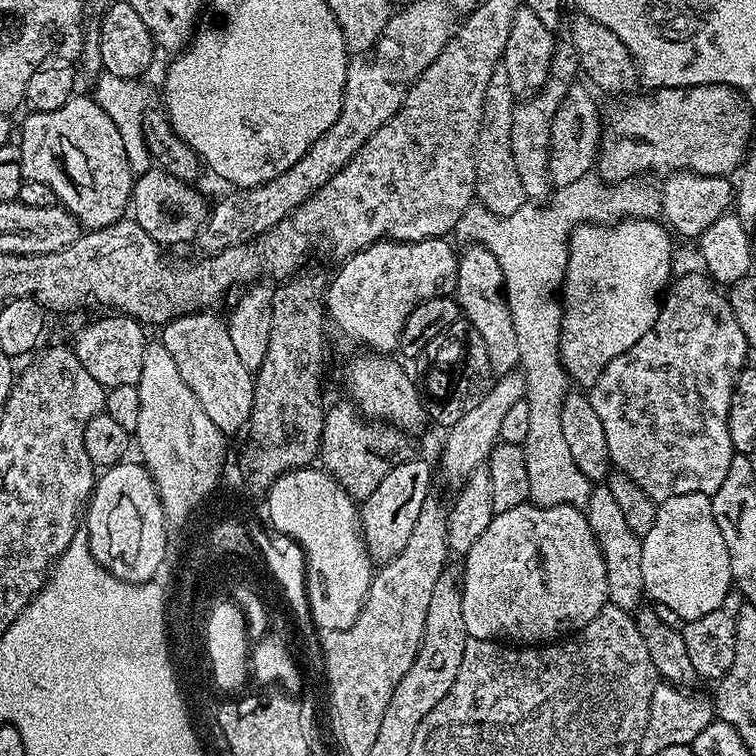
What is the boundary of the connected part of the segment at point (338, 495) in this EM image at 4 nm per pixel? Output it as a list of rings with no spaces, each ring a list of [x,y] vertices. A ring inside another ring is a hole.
[[[316,466],[284,472],[267,490],[267,498],[271,527],[296,540],[304,552],[313,625],[324,632],[346,630],[358,618],[374,575],[373,561],[360,537],[357,501],[342,490],[338,481]]]

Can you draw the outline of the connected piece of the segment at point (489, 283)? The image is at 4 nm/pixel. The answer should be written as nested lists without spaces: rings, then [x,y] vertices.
[[[474,244],[465,247],[465,249],[465,252],[461,251],[458,256],[458,278],[456,279],[456,290],[454,295],[457,304],[460,306],[463,319],[465,321],[468,319],[469,322],[472,323],[471,331],[475,333],[475,335],[480,336],[482,338],[482,342],[486,342],[486,355],[490,358],[490,370],[492,371],[493,377],[499,378],[501,376],[508,375],[511,372],[517,371],[520,363],[520,359],[518,358],[518,338],[514,335],[514,322],[510,322],[510,310],[508,309],[506,298],[504,297],[504,279],[502,278],[502,268],[494,256],[490,254],[490,250],[486,250],[482,247],[482,245]]]

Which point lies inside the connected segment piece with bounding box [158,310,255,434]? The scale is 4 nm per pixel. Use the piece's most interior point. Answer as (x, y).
(199, 342)

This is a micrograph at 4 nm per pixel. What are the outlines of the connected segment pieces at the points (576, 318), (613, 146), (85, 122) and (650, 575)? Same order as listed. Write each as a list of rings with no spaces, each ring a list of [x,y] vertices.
[[[623,219],[611,226],[584,223],[573,230],[568,242],[560,318],[560,363],[568,371],[569,381],[591,386],[611,360],[630,350],[630,346],[654,326],[662,293],[669,287],[673,275],[673,249],[673,233],[659,219]]]
[[[703,84],[693,88],[658,88],[649,96],[633,95],[621,108],[612,108],[602,120],[598,172],[613,181],[635,177],[644,172],[693,172],[702,176],[726,176],[743,164],[752,132],[752,112],[737,89],[728,84]]]
[[[74,94],[66,106],[58,106],[58,110],[29,111],[24,125],[18,128],[18,147],[24,179],[50,186],[59,207],[66,209],[85,229],[91,230],[125,219],[127,212],[124,211],[129,211],[132,198],[134,173],[126,158],[126,146],[122,146],[122,134],[118,134],[118,126],[110,122],[110,114],[106,114],[91,95],[80,95]]]
[[[678,494],[669,500],[659,501],[654,526],[650,526],[650,534],[642,538],[642,582],[645,593],[653,596],[656,604],[670,606],[670,610],[686,622],[703,618],[710,614],[710,610],[718,610],[718,606],[722,606],[726,594],[733,591],[734,585],[730,554],[726,550],[722,530],[718,530],[718,522],[714,522],[711,496]]]

